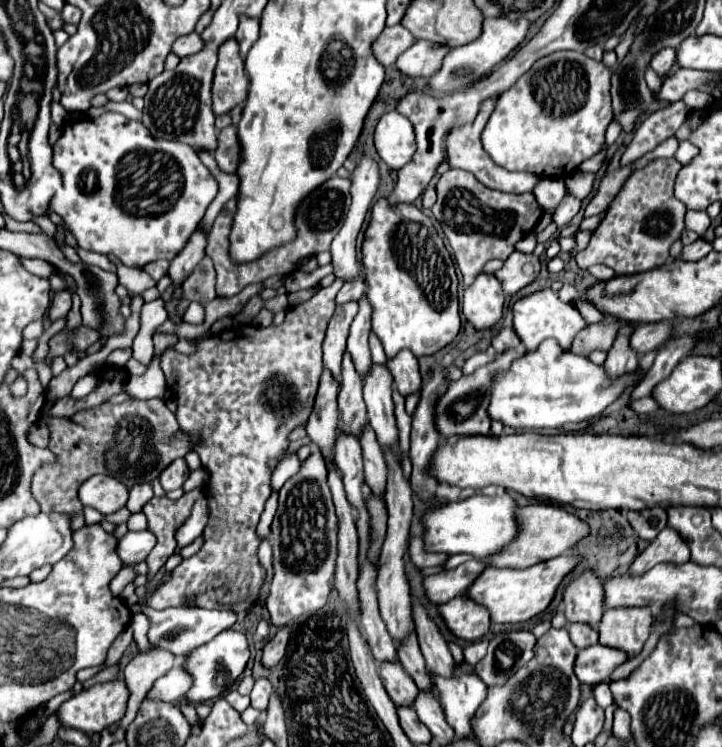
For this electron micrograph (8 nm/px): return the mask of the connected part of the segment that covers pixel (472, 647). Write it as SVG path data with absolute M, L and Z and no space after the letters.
M478 640L478 642L468 644L464 648L464 662L468 666L474 666L476 662L480 662L486 656L486 648L488 648L488 642L486 640Z

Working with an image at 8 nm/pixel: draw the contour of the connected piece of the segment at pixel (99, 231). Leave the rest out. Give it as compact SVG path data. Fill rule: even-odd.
M118 112L68 122L54 144L52 162L62 172L64 188L50 206L64 218L78 246L100 254L112 252L130 268L160 258L172 260L218 192L210 170L190 146L156 140L142 122Z

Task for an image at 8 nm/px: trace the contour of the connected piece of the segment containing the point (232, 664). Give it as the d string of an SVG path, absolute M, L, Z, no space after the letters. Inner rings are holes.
M232 628L218 634L210 642L206 642L206 646L192 650L186 656L186 662L184 662L186 670L194 678L194 686L188 690L186 700L192 702L192 704L198 704L198 702L204 702L204 700L214 700L220 694L224 694L228 684L234 684L238 680L238 676L244 672L248 658L250 658L250 650L248 650L246 636L238 630L232 630Z

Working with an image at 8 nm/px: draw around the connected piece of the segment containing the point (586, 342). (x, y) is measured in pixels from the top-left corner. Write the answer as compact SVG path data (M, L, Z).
M606 316L604 322L600 324L588 324L586 330L578 334L578 338L574 340L570 352L588 356L596 348L610 350L610 342L614 342L614 334L618 332L618 328L620 328L620 322L610 316Z

